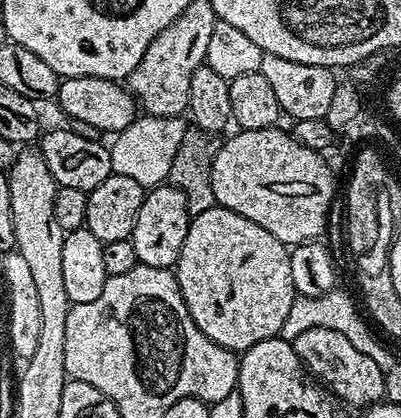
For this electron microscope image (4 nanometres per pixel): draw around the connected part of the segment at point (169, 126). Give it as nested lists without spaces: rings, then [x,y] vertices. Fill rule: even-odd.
[[[141,114],[126,129],[115,132],[113,143],[110,143],[110,161],[115,174],[130,177],[138,181],[145,189],[159,187],[167,180],[170,165],[174,165],[174,157],[178,154],[178,145],[182,145],[182,137],[186,130],[183,118],[171,115]]]

